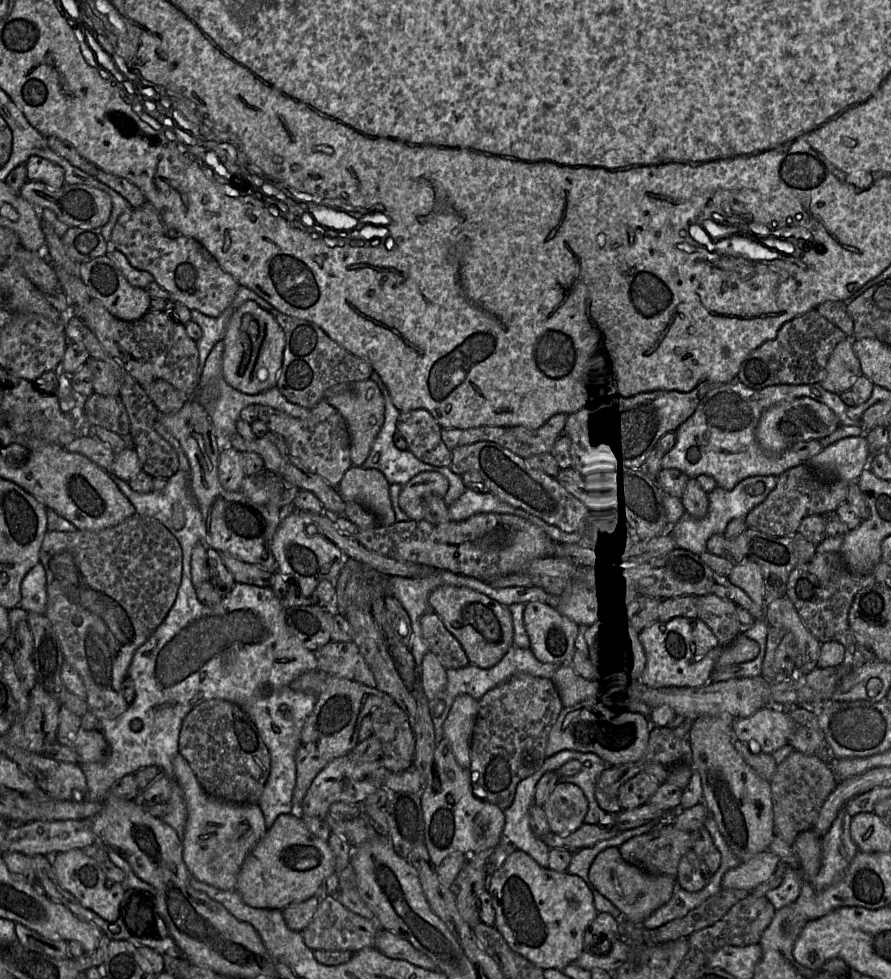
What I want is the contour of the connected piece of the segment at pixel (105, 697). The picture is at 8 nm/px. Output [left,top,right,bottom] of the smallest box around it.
[39,513,182,722]

